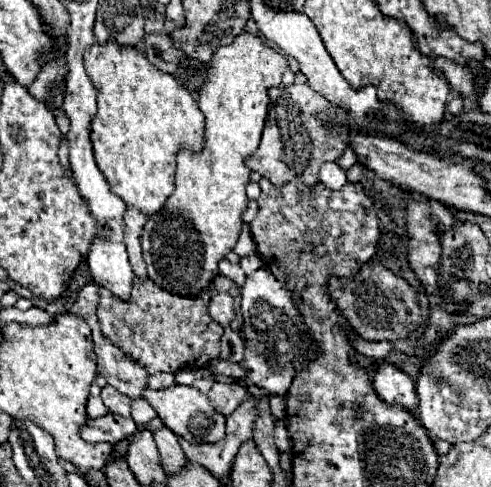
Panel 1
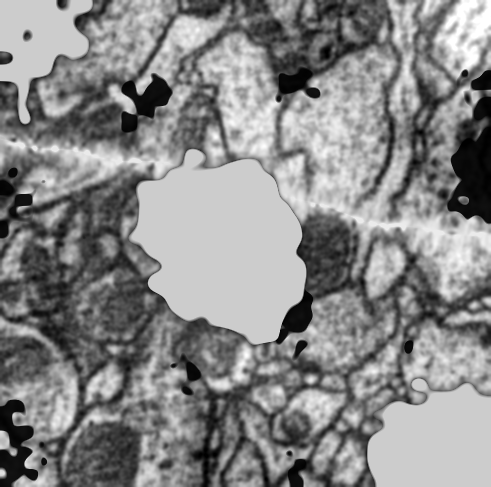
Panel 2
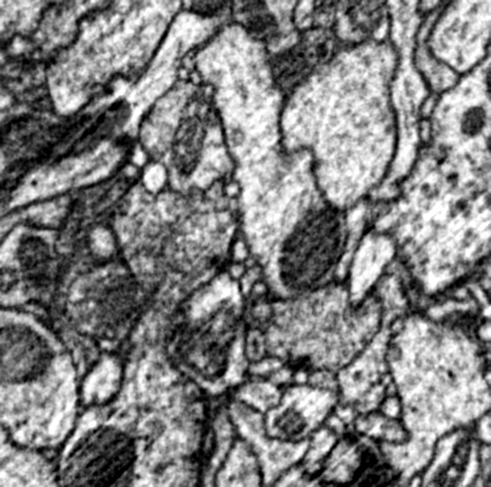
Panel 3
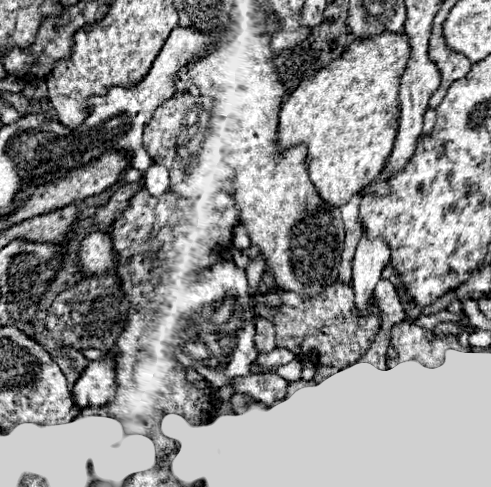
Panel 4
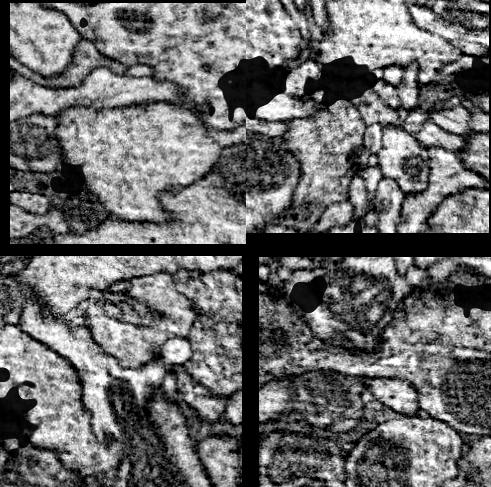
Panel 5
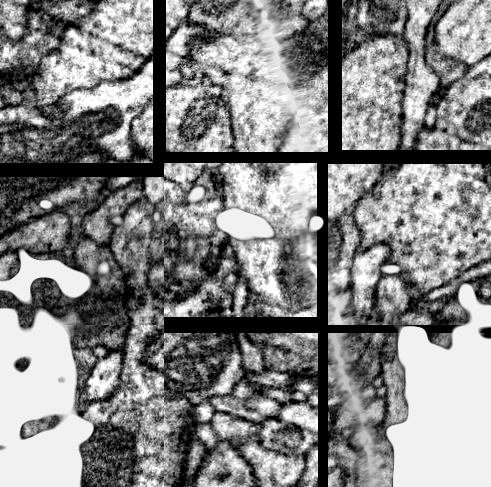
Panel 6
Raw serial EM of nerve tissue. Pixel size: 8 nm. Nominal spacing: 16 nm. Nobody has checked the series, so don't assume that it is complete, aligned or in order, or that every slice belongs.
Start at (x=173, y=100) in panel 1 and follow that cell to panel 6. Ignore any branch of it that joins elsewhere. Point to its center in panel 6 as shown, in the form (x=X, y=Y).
(x=355, y=111)

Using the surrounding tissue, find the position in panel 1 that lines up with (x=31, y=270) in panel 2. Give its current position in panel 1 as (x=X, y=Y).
(x=465, y=269)

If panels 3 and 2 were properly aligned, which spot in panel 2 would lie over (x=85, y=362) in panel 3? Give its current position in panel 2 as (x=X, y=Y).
(x=88, y=364)

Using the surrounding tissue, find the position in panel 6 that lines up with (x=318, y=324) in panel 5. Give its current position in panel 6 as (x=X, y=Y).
(x=176, y=308)

